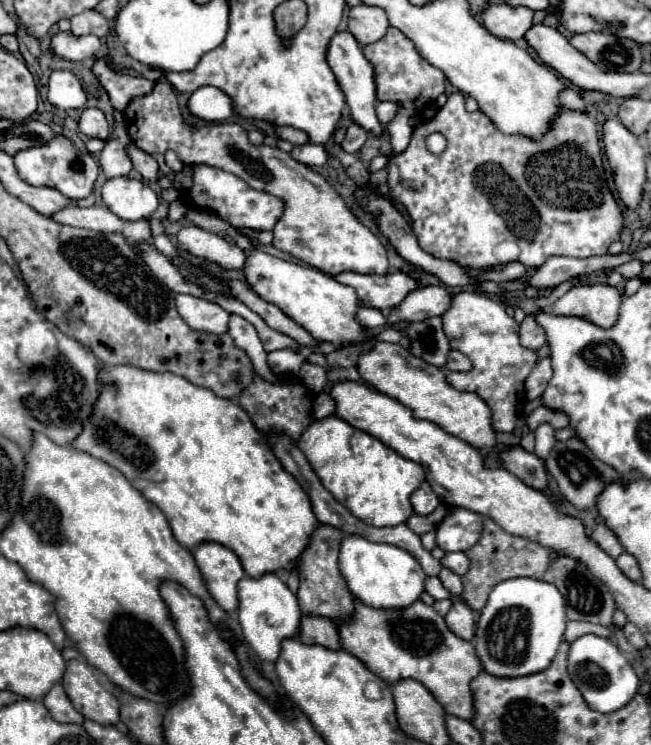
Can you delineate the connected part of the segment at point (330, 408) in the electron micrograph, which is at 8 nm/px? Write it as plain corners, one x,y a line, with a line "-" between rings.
322,391
316,395
314,405
312,405
312,415
314,419
324,419
334,413
334,401
330,399
328,393

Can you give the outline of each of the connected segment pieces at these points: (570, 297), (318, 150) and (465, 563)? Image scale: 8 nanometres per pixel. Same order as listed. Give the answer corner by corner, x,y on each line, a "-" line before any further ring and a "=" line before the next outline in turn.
586,283
572,287
554,305
554,315
574,315
602,329
610,329
618,321
618,309
624,295
606,283
=
306,143
300,147
294,147
290,153
294,159
298,159
300,163
308,165
308,167
320,167
328,161
328,149
326,145
314,145
314,143
=
446,553
442,559
442,565
452,569
458,575
466,575
466,571
470,569
470,561
464,553

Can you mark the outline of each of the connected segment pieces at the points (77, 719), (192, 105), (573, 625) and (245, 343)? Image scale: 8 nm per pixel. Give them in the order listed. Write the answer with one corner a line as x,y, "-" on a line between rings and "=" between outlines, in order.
56,683
56,685
48,691
48,695
44,697
44,705
48,707
50,715
52,715
58,723
78,723
78,725
84,723
84,717
72,707
72,703
70,703
70,699
68,699
68,695
64,693
64,689
62,689
60,683
=
200,87
198,101
190,101
188,109
194,117
204,121
224,121
232,115
232,101
216,87
=
568,621
564,637
566,637
566,641
574,641
580,635
586,635
586,633
594,633
594,635
602,635
602,637
612,637
612,633
608,629
604,629
602,625
582,623
582,621
=
230,315
230,327
228,327
228,335
234,339
234,343
238,347
242,347
248,357
252,359
252,365
256,369
258,375
262,375
262,379
266,379
268,383
278,383
280,379
270,371
268,363
266,363
266,351
258,339
258,333
254,329
252,323
248,323
246,319
238,317
238,315

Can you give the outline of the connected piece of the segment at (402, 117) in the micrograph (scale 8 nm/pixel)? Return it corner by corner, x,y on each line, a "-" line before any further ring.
390,27
388,33
384,35
384,39
366,45
364,49
366,59
374,65
374,77
376,77
376,95
378,101
394,101
400,105
396,119
392,123
386,125
388,133
390,133
390,143
394,153
402,153
408,143
410,143
410,135
412,135
412,127
408,125
408,117
420,113
424,107
428,107
430,103
436,101
436,97
440,93
444,93
446,87
446,77
440,69
432,67
414,47
412,39
408,39
402,31
398,31
396,27

